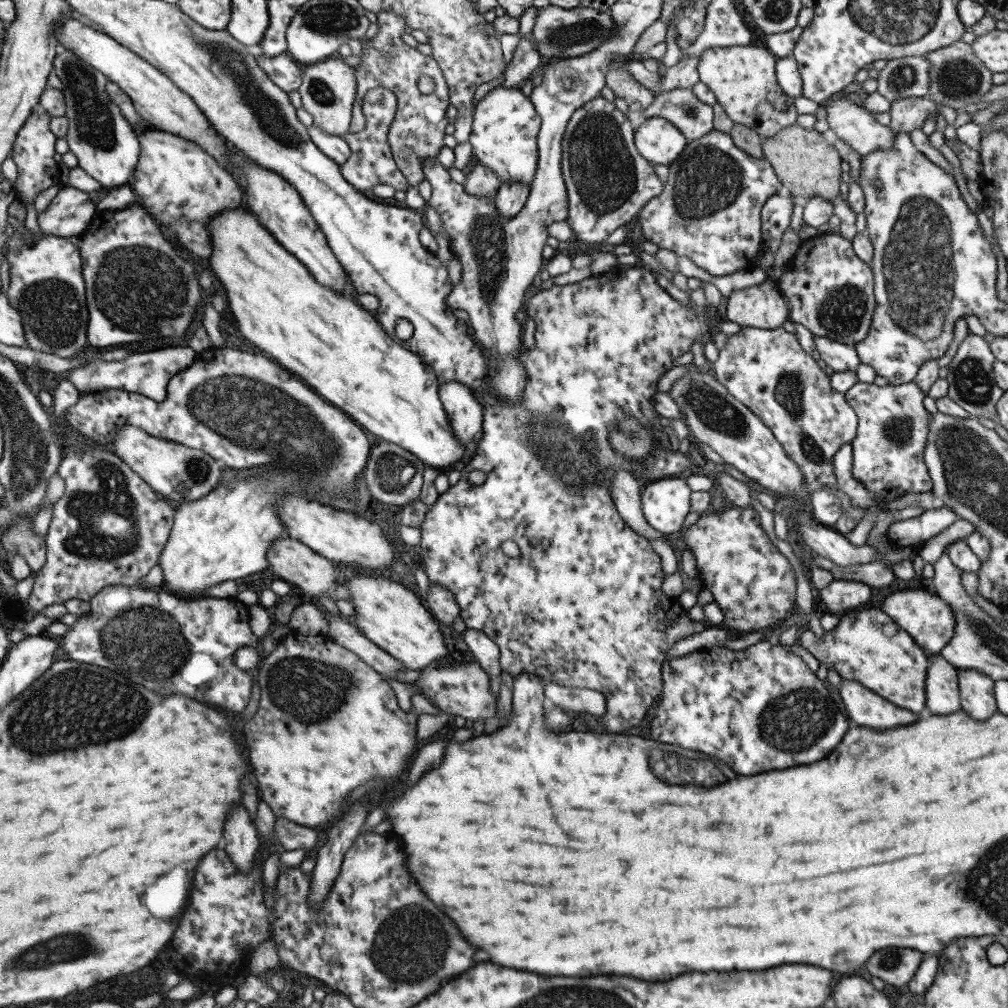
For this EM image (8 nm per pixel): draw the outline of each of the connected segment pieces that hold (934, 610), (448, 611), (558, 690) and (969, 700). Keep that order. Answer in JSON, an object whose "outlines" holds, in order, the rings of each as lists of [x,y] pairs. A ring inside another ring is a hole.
{"outlines":[[[[923,589],[894,592],[884,600],[882,610],[882,612],[890,616],[891,621],[899,629],[906,630],[914,638],[916,644],[928,654],[940,655],[941,650],[945,648],[954,636],[952,607],[933,592],[928,594]]],[[[431,582],[427,597],[423,601],[439,623],[452,626],[455,619],[460,618],[460,607],[455,601],[454,595],[434,582]]],[[[551,682],[545,687],[545,697],[569,712],[584,710],[602,716],[607,711],[605,696],[588,688],[564,687]]],[[[960,669],[958,678],[962,710],[974,720],[988,720],[996,712],[995,681],[974,669]]]]}

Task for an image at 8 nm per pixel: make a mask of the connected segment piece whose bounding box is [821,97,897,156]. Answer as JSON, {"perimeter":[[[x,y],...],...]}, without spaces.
{"perimeter":[[[847,97],[840,100],[828,98],[821,106],[826,110],[829,128],[860,156],[894,149],[897,134],[879,124],[870,111],[850,102]]]}

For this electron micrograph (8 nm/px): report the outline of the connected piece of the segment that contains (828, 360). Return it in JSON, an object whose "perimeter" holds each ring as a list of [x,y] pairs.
{"perimeter":[[[814,336],[816,357],[824,366],[830,366],[836,372],[853,370],[856,372],[860,358],[854,346],[836,342],[834,339]]]}

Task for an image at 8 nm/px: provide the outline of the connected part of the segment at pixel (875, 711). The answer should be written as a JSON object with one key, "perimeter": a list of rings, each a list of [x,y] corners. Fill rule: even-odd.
{"perimeter":[[[842,677],[842,683],[838,688],[849,720],[856,722],[858,726],[884,730],[884,728],[906,726],[918,720],[918,714],[892,706],[882,696],[866,690],[854,680],[846,680]]]}

